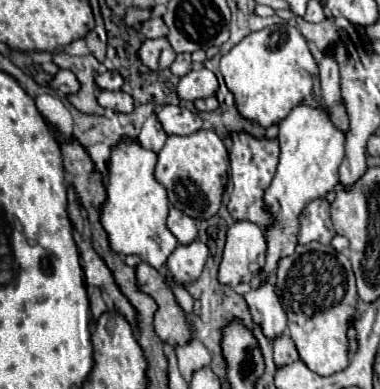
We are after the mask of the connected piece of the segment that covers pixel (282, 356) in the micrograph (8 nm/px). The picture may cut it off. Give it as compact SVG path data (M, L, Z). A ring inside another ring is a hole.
M283 333L279 339L273 341L273 351L275 351L275 367L285 367L299 359L295 343L287 333Z

